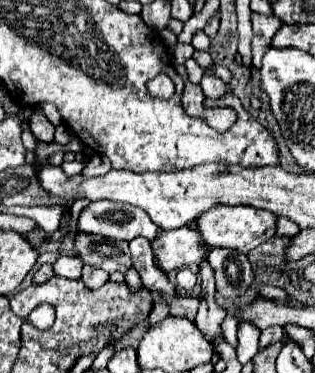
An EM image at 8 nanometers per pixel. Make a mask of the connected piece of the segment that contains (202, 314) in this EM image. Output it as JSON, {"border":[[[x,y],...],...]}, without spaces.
{"border":[[[205,261],[205,265],[199,265],[201,267],[201,277],[203,277],[203,285],[201,285],[201,291],[203,291],[203,301],[199,305],[199,313],[195,317],[195,325],[199,327],[199,331],[205,335],[205,339],[213,345],[215,353],[219,355],[217,347],[215,347],[215,339],[219,335],[223,335],[221,331],[221,323],[225,319],[225,309],[217,305],[215,301],[215,279],[213,279],[213,269],[209,267],[209,263]]]}

